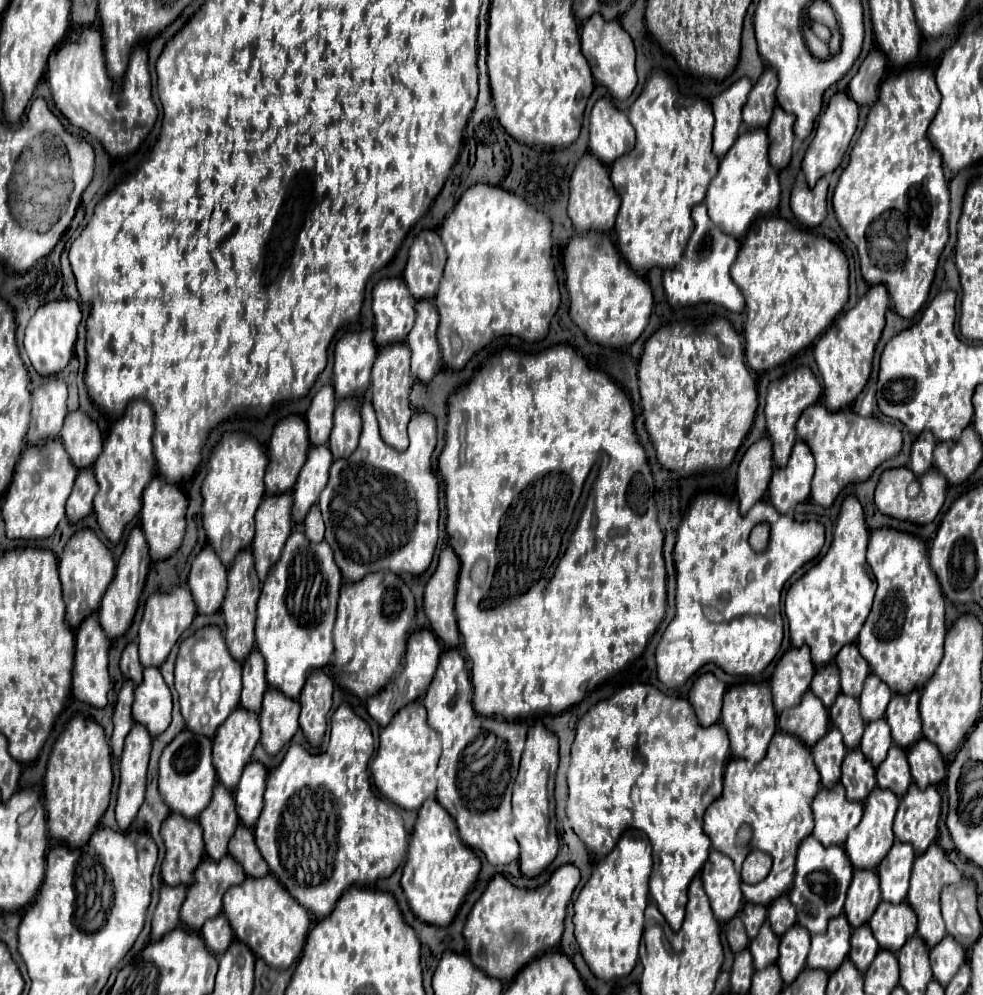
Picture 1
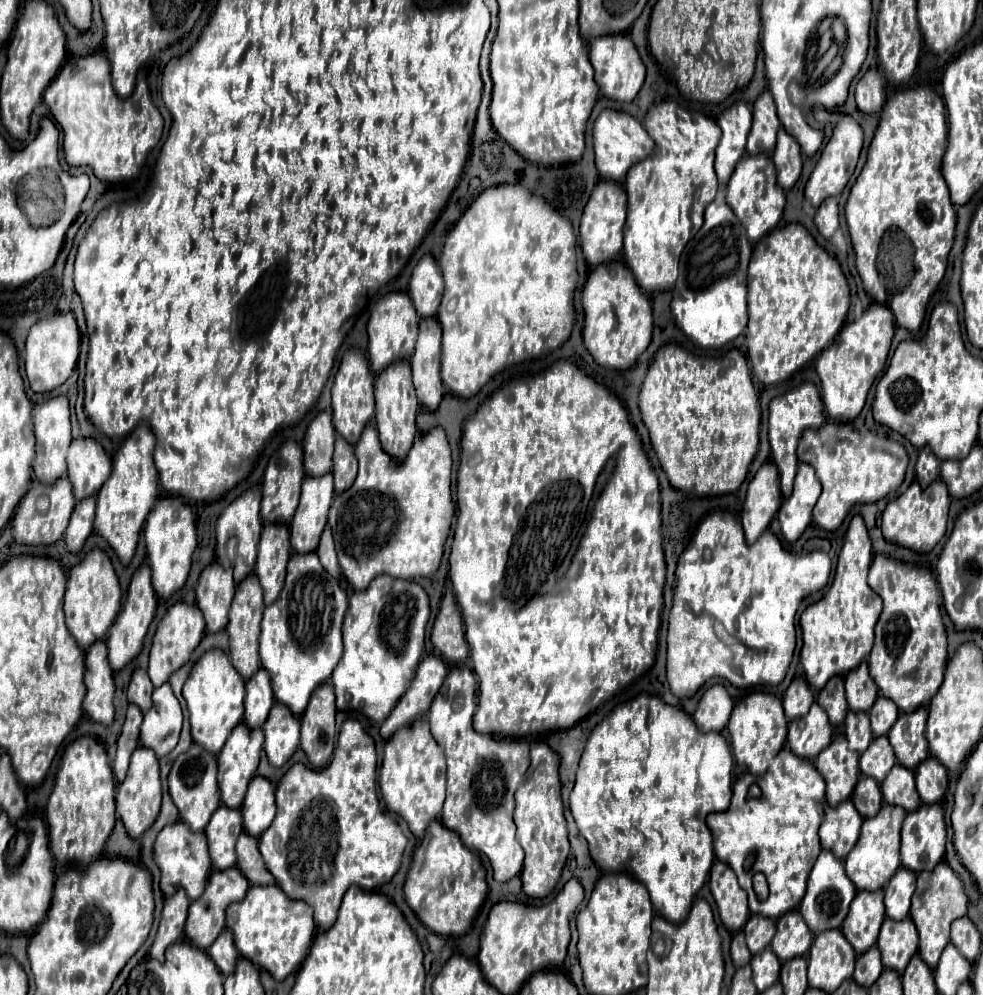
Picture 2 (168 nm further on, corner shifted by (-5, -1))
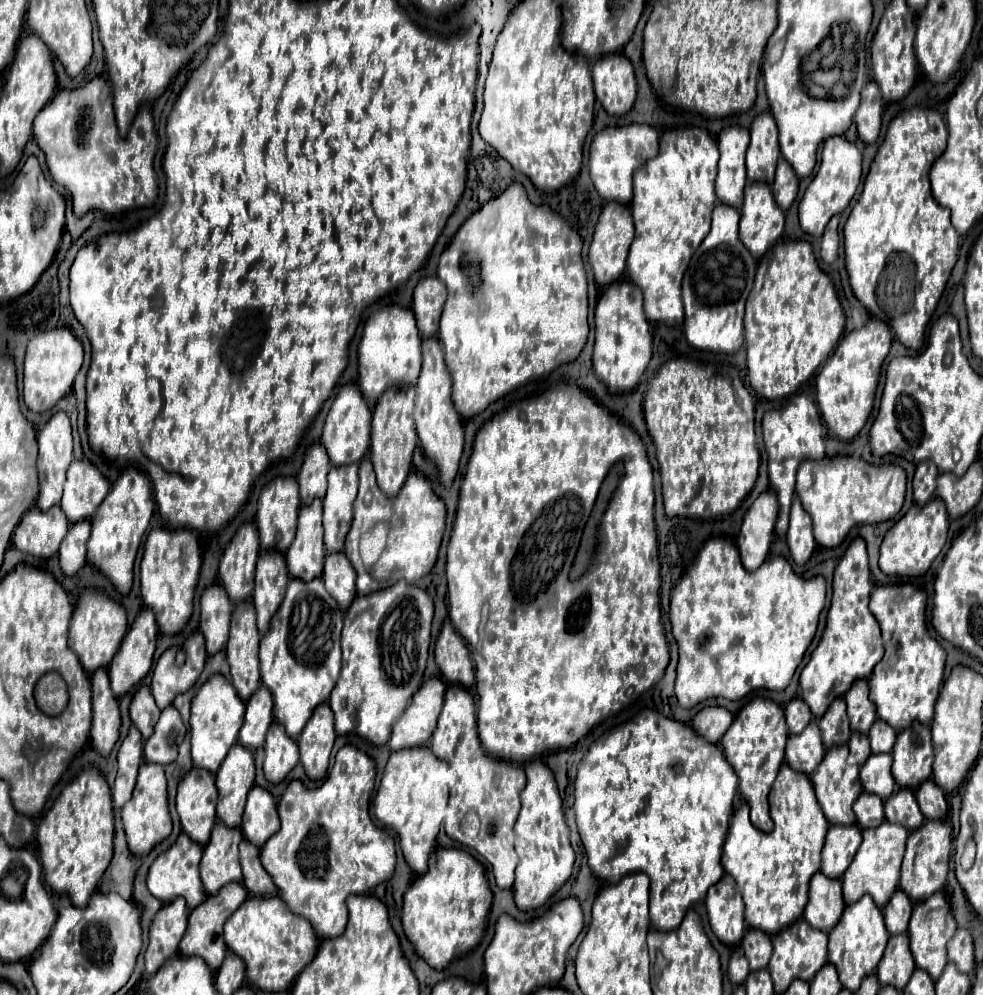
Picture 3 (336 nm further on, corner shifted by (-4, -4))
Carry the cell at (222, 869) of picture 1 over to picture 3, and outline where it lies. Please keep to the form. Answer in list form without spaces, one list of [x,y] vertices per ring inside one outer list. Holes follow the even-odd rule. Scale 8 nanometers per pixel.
[[[228,883],[220,889],[218,895],[214,897],[208,897],[202,905],[198,905],[192,913],[190,913],[190,919],[188,919],[188,931],[186,931],[186,937],[180,941],[180,953],[184,957],[202,957],[208,967],[212,971],[218,971],[222,961],[224,961],[224,953],[226,953],[226,943],[224,943],[224,937],[222,937],[222,927],[226,923],[226,919],[240,907],[240,903],[248,897],[244,885],[240,883]]]

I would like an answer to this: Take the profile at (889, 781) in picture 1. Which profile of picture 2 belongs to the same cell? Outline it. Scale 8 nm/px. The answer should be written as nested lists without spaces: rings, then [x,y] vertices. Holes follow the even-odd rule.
[[[895,764],[891,768],[891,772],[881,784],[881,792],[887,804],[897,804],[905,808],[907,812],[915,810],[921,804],[921,800],[917,798],[915,782],[913,782],[913,770],[905,770],[905,766],[901,764]]]

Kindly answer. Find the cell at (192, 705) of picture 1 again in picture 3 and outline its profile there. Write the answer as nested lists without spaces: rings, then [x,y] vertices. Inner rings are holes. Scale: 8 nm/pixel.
[[[212,675],[204,687],[196,693],[192,701],[190,715],[190,743],[192,743],[192,763],[198,769],[208,769],[216,773],[228,755],[230,747],[238,743],[238,731],[244,723],[244,701],[238,697],[236,689],[222,675]]]

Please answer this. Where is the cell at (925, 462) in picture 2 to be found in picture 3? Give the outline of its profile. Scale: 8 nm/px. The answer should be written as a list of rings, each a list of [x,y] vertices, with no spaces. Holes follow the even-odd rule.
[[[922,461],[922,463],[916,465],[916,473],[914,473],[914,479],[912,479],[916,505],[926,505],[930,499],[934,499],[938,473],[940,471],[932,461]]]

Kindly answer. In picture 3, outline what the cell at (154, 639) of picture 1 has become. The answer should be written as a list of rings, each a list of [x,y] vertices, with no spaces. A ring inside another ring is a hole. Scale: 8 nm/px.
[[[194,633],[182,647],[184,661],[178,659],[178,649],[172,647],[158,659],[152,675],[152,695],[160,709],[166,709],[174,703],[176,695],[186,693],[194,687],[196,679],[200,677],[204,663],[208,659],[204,637],[202,633]]]

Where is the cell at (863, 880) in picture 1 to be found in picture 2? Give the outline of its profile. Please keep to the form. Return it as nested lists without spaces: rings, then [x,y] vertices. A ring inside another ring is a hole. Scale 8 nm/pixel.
[[[859,890],[851,902],[851,910],[843,922],[843,934],[857,954],[869,950],[879,936],[881,922],[885,920],[883,890]]]

